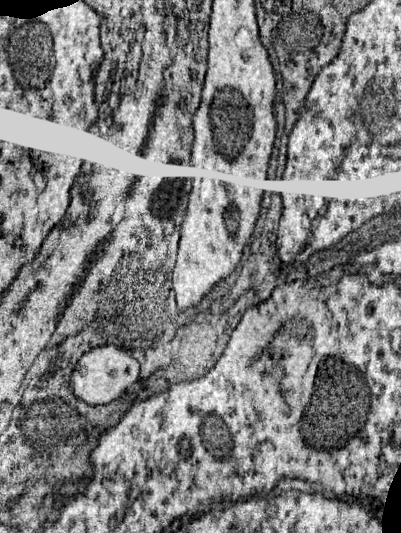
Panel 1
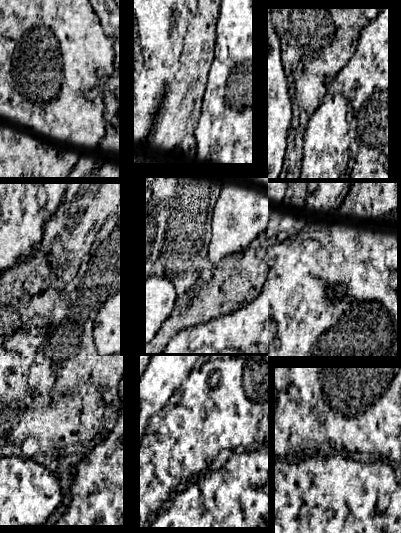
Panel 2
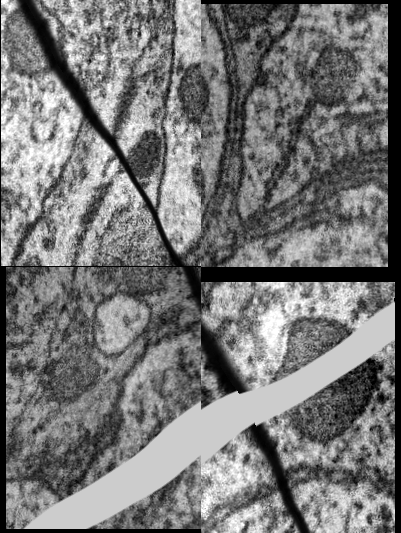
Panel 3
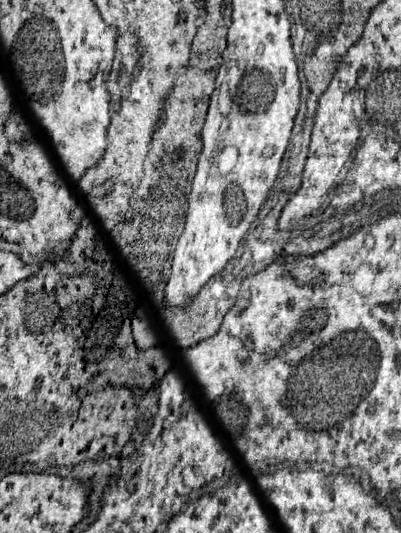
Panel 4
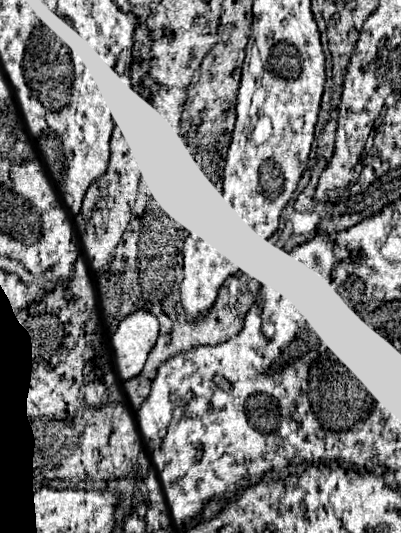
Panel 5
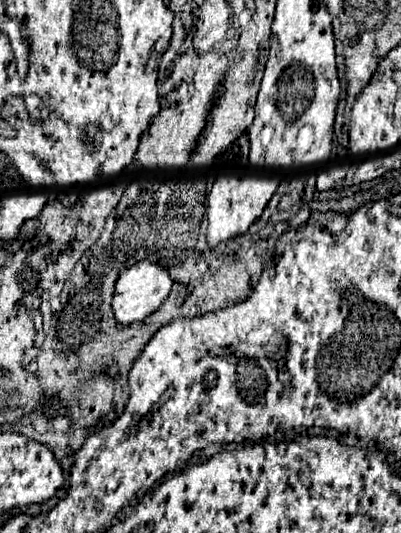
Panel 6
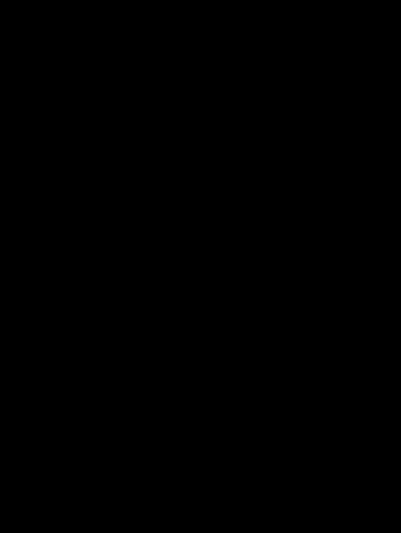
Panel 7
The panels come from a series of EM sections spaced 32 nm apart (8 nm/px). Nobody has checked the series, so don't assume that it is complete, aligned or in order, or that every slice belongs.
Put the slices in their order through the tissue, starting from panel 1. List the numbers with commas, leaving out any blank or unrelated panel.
1, 3, 6, 2, 4, 5

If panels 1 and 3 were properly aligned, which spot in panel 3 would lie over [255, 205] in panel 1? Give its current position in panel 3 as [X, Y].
[212, 166]

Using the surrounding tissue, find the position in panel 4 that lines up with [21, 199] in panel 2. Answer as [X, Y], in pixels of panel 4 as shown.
[52, 191]

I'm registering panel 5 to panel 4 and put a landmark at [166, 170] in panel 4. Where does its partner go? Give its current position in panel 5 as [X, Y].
[197, 147]

